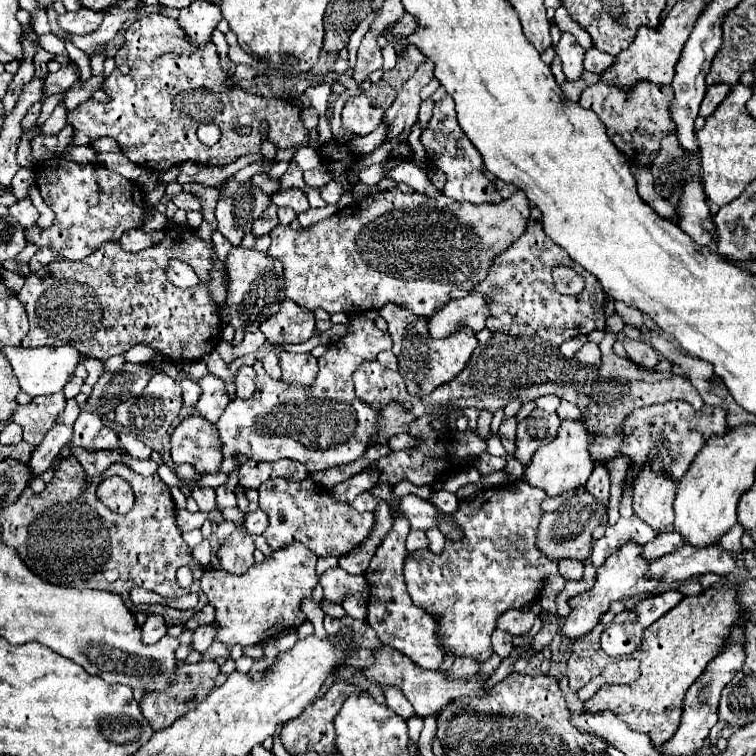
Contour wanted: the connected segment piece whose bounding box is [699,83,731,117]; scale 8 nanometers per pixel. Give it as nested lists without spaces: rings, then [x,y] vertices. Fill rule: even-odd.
[[[715,83],[715,85],[709,85],[707,87],[707,93],[705,93],[705,97],[703,97],[703,103],[701,103],[701,109],[699,109],[699,115],[703,115],[703,117],[709,117],[715,109],[717,109],[717,105],[727,97],[727,93],[729,93],[729,85],[725,85],[725,83]]]

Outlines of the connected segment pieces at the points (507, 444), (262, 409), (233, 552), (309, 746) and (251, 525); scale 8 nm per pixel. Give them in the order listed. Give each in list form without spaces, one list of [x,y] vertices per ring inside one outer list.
[[[509,417],[509,419],[503,419],[501,427],[499,427],[499,437],[501,437],[501,443],[507,451],[507,455],[513,455],[515,453],[515,425],[517,425],[517,419],[515,417]]]
[[[355,317],[351,321],[351,331],[345,337],[341,337],[337,343],[333,343],[323,357],[319,357],[319,373],[311,387],[287,385],[283,379],[273,379],[263,369],[263,361],[255,361],[253,369],[257,371],[257,385],[261,385],[261,389],[257,389],[257,393],[247,401],[233,399],[223,411],[223,417],[219,417],[217,421],[219,439],[223,443],[223,457],[243,455],[253,461],[277,461],[287,457],[287,459],[301,461],[311,473],[359,459],[367,451],[371,435],[377,433],[381,411],[375,411],[369,403],[361,401],[355,395],[353,373],[359,369],[361,363],[375,361],[383,349],[391,349],[389,333],[377,329],[375,323],[369,319]]]
[[[235,529],[231,533],[231,543],[219,547],[217,557],[225,571],[245,573],[255,563],[254,551],[253,539],[247,533],[241,533],[239,529]]]
[[[333,683],[327,693],[315,701],[315,705],[307,707],[295,721],[289,721],[287,725],[283,725],[283,731],[281,731],[281,741],[285,745],[285,749],[291,753],[291,755],[303,755],[307,751],[315,751],[315,753],[337,753],[337,745],[335,745],[335,729],[333,729],[333,719],[335,715],[339,713],[343,701],[353,693],[353,691],[359,691],[357,687],[349,685],[349,683]]]
[[[257,509],[255,513],[249,513],[245,519],[245,527],[253,535],[261,535],[267,529],[267,525],[269,525],[269,519],[261,509]]]

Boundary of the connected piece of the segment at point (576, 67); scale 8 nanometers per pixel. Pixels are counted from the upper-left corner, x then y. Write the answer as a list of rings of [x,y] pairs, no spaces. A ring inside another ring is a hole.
[[[563,33],[561,41],[555,45],[555,51],[563,63],[563,73],[567,81],[581,79],[585,49],[575,41],[575,37],[571,33]]]

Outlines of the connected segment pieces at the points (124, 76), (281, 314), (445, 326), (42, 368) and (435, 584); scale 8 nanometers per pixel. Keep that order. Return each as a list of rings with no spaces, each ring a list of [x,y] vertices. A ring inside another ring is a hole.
[[[151,13],[137,21],[133,21],[125,29],[125,39],[119,51],[115,53],[115,69],[113,73],[103,81],[101,89],[111,97],[109,103],[97,103],[87,101],[81,103],[75,111],[67,111],[67,121],[75,129],[73,145],[87,145],[93,139],[99,137],[113,137],[121,151],[139,167],[147,167],[151,171],[167,171],[183,161],[195,161],[207,167],[223,167],[233,161],[237,161],[243,155],[259,153],[261,151],[261,135],[259,135],[259,123],[263,119],[269,121],[269,135],[267,141],[275,145],[275,149],[299,149],[299,147],[311,147],[309,145],[309,131],[305,129],[301,121],[301,107],[291,103],[289,99],[279,97],[259,97],[253,93],[247,93],[241,87],[227,85],[227,73],[221,69],[219,53],[215,49],[213,41],[207,41],[203,47],[195,45],[191,37],[183,31],[179,21],[175,17],[167,17],[163,13]],[[201,123],[215,123],[221,129],[221,139],[213,147],[205,147],[197,139],[197,127]],[[249,127],[251,133],[243,135],[237,129]]]
[[[285,299],[281,309],[261,323],[261,333],[269,343],[305,343],[315,333],[315,315],[307,307]]]
[[[469,293],[463,299],[449,301],[439,313],[435,313],[429,321],[429,331],[433,337],[447,337],[453,329],[467,325],[475,333],[485,329],[485,321],[489,317],[489,305],[483,293]]]
[[[63,345],[63,347],[37,347],[37,349],[3,347],[3,355],[11,363],[15,377],[19,379],[21,391],[29,393],[31,397],[51,395],[51,393],[61,391],[65,387],[65,383],[69,381],[71,373],[75,371],[77,363],[81,361],[79,353],[75,353],[75,349],[71,349],[69,345]]]
[[[519,479],[509,487],[487,489],[469,501],[461,501],[457,511],[449,515],[449,519],[463,531],[463,539],[447,539],[441,553],[433,553],[431,549],[409,553],[403,569],[409,595],[415,605],[429,609],[429,613],[441,619],[439,637],[447,653],[453,653],[455,657],[475,657],[481,663],[487,661],[493,653],[491,633],[497,617],[507,609],[521,609],[533,603],[539,597],[543,589],[541,585],[547,577],[559,573],[557,561],[551,561],[537,547],[537,525],[543,517],[541,501],[545,497],[547,493],[543,493],[543,489],[531,487],[525,479]]]

